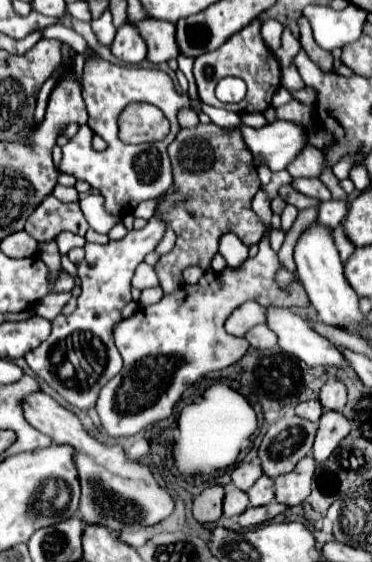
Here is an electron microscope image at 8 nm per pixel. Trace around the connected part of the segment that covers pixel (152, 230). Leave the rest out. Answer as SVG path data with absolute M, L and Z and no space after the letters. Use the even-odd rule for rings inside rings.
M153 215L143 229L133 229L119 241L109 241L107 245L87 243L85 259L79 263L77 271L81 279L77 309L67 317L57 315L51 323L51 335L25 355L27 365L71 405L79 409L93 407L101 387L121 371L121 359L111 331L113 325L121 321L121 309L131 301L131 279L137 265L147 253L155 251L165 229L167 223L161 215Z

